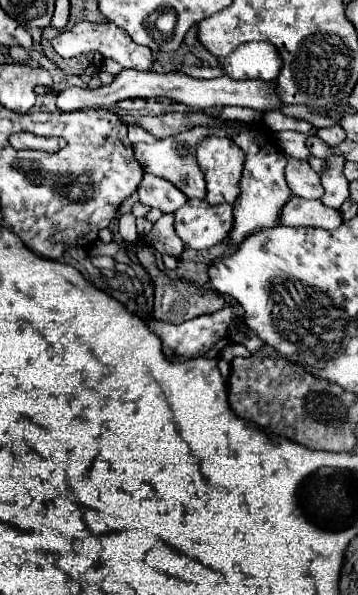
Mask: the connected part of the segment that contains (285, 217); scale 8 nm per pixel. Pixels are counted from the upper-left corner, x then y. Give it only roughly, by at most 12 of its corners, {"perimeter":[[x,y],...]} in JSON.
{"perimeter":[[291,197],[281,209],[283,225],[335,229],[337,209]]}

